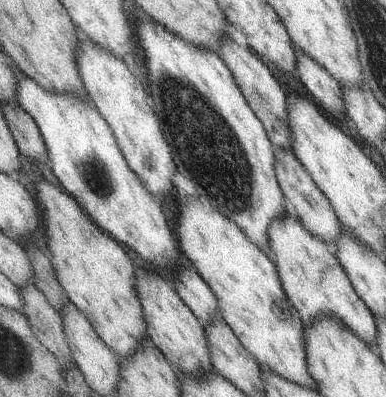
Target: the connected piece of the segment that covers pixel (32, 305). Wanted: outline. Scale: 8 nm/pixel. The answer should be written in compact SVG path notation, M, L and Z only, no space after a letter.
M31 283L19 288L19 294L23 301L22 312L39 342L64 366L74 364L64 337L62 316L59 311L55 310L45 295Z

